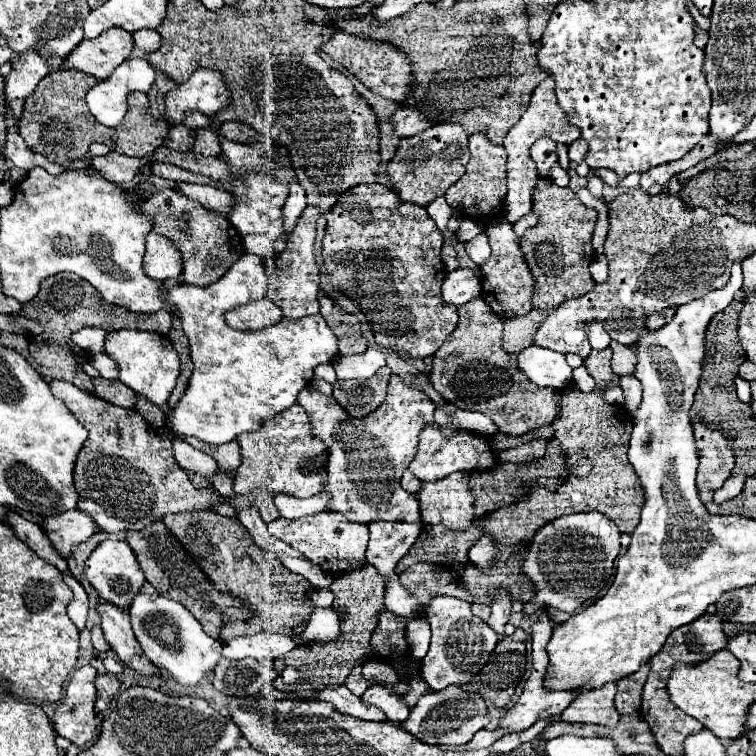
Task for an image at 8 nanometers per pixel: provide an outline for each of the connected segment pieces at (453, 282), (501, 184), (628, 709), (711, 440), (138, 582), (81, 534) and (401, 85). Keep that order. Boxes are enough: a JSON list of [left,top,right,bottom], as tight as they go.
[[442,270,482,306],[446,132,506,226],[616,664,648,714],[694,418,734,490],[84,540,144,610],[44,510,98,558],[322,30,416,102]]

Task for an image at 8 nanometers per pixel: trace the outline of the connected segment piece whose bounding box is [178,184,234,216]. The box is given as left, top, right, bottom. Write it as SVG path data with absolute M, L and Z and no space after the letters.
M178 184L180 192L188 194L190 198L198 200L198 202L204 202L206 208L214 210L214 212L220 212L220 214L228 214L232 210L232 194L226 192L226 190L218 190L218 188L212 188L212 186L202 186L202 184Z

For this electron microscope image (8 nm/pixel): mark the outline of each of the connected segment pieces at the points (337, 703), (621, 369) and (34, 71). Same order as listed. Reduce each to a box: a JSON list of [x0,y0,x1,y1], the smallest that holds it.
[[316,686,388,722],[610,340,636,376],[6,50,50,118]]

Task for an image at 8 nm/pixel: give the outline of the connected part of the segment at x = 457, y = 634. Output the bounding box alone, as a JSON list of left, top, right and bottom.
[420,596,498,690]

